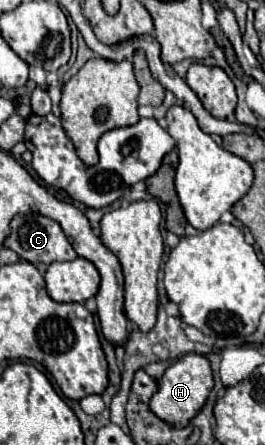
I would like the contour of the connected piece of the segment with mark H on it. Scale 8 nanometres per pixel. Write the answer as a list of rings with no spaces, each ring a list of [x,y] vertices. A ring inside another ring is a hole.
[[[187,354],[165,370],[159,382],[159,390],[149,400],[149,408],[163,422],[175,428],[185,428],[191,422],[191,418],[199,414],[211,390],[213,390],[213,372],[211,372],[207,358],[201,354]]]

